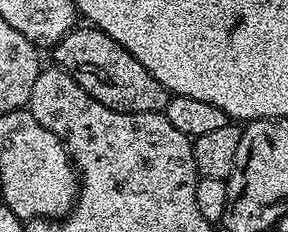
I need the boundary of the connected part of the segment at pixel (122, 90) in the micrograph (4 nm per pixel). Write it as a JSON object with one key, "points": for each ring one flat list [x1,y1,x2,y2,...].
{"points":[[77,25,51,47,50,53,59,69,65,70,98,104,106,104,106,108,127,114,159,114,166,108,168,89,158,84,126,48,110,40,97,26]]}

